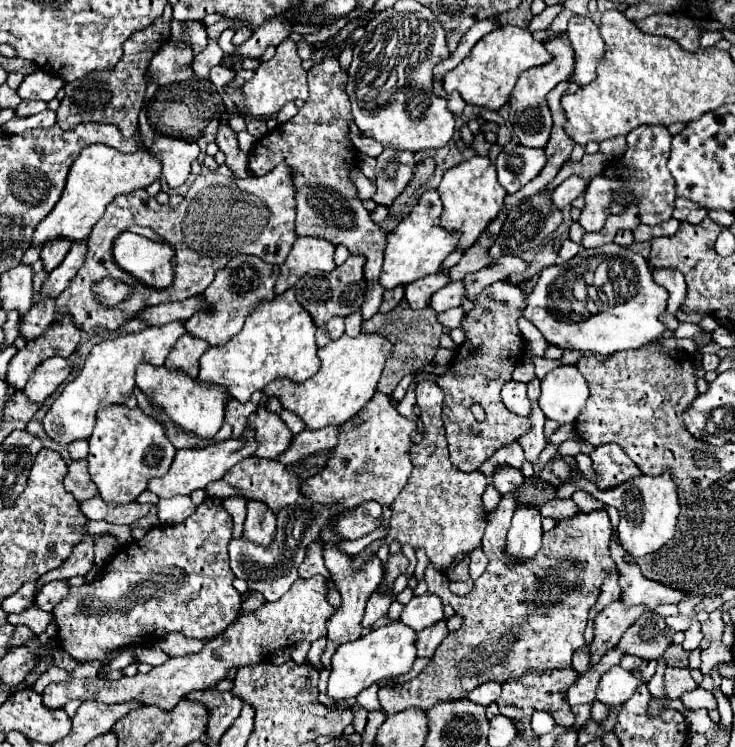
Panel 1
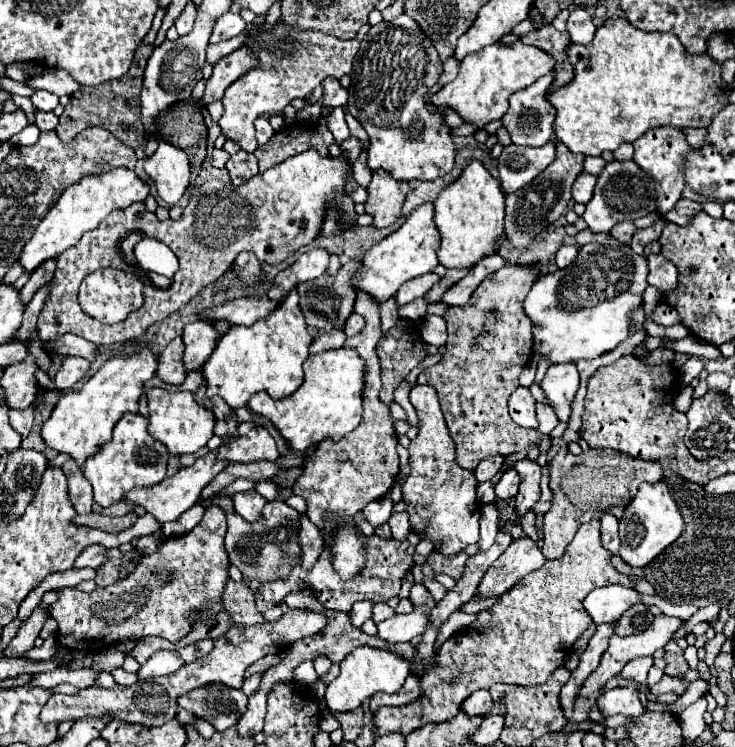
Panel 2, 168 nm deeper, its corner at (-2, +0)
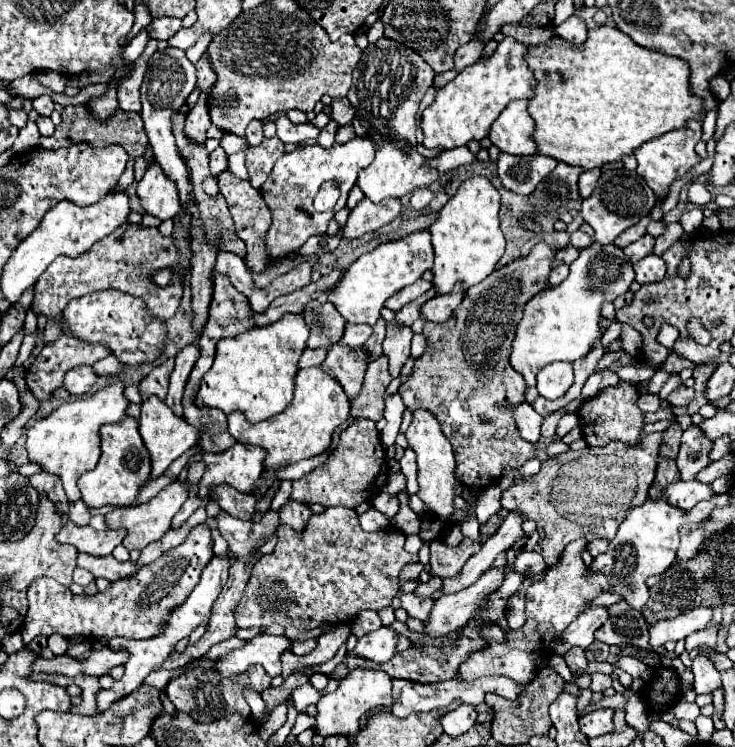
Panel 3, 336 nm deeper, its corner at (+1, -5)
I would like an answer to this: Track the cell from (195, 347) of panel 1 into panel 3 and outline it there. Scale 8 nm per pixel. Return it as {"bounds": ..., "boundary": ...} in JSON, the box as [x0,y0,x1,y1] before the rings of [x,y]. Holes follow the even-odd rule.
{"bounds":[139,358,173,400],"boundary":[[[167,358],[163,364],[155,366],[139,384],[141,396],[149,398],[149,396],[159,396],[161,400],[167,396],[167,388],[169,388],[169,376],[173,370],[173,358]]]}

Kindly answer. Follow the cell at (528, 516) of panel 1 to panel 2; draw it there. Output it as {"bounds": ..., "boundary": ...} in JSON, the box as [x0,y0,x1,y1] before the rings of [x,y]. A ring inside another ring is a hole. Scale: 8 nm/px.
{"bounds":[476,537,546,597],"boundary":[[[524,537],[516,539],[508,545],[508,549],[490,565],[486,575],[482,577],[476,593],[480,597],[502,595],[512,589],[524,575],[540,569],[546,563],[546,557],[538,549],[538,545]]]}

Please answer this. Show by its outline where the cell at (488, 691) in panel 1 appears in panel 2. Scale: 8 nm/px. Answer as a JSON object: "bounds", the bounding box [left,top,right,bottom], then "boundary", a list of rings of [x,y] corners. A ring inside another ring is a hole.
{"bounds":[460,689,492,717],"boundary":[[[480,689],[480,691],[474,691],[472,695],[468,695],[462,705],[460,705],[460,711],[468,717],[480,717],[480,715],[486,715],[492,707],[492,697],[486,689]]]}

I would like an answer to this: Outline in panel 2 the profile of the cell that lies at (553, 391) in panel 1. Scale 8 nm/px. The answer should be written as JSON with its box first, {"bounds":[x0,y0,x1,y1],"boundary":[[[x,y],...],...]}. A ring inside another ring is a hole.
{"bounds":[542,363,578,411],"boundary":[[[558,363],[558,365],[550,365],[544,381],[542,381],[542,389],[546,393],[546,397],[552,401],[556,411],[568,409],[572,405],[574,393],[578,391],[578,369],[574,363]]]}

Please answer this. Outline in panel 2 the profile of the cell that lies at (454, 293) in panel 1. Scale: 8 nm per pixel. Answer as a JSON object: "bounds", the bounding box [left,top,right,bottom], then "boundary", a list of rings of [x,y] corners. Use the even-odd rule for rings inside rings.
{"bounds":[398,299,428,321],"boundary":[[[418,299],[418,301],[412,301],[404,307],[400,307],[398,315],[404,319],[410,319],[410,321],[420,321],[426,315],[426,307],[428,307],[428,303],[424,299]]]}

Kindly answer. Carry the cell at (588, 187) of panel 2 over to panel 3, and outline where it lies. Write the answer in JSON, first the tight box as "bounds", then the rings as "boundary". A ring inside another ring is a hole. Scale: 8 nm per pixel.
{"bounds":[579,168,601,198],"boundary":[[[595,168],[595,170],[585,170],[581,176],[579,176],[579,194],[581,198],[589,198],[589,194],[595,190],[595,184],[601,176],[601,170]]]}

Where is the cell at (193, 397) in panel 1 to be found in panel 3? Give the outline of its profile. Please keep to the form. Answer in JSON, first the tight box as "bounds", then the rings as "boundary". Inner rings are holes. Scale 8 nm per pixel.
{"bounds":[139,396,199,476],"boundary":[[[151,396],[141,404],[141,418],[139,418],[139,432],[141,438],[147,446],[147,450],[151,452],[151,476],[161,476],[167,466],[179,458],[183,452],[187,452],[189,448],[193,448],[199,442],[199,430],[195,430],[195,426],[187,424],[187,420],[183,416],[175,416],[175,412],[159,398]]]}

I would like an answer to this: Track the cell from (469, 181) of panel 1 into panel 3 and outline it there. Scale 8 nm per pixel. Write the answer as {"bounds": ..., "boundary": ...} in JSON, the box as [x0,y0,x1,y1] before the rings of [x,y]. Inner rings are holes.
{"bounds":[431,178,505,294],"boundary":[[[467,178],[455,196],[439,210],[431,232],[431,244],[435,252],[433,262],[433,286],[439,294],[453,290],[457,282],[463,282],[465,290],[473,284],[485,280],[493,270],[499,258],[505,252],[505,238],[499,228],[499,192],[487,178]]]}

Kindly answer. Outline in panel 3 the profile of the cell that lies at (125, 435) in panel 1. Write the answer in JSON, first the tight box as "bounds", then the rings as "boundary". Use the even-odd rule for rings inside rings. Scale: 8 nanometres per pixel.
{"bounds":[79,418,151,508],"boundary":[[[123,418],[121,422],[101,426],[101,460],[95,470],[79,478],[81,498],[89,508],[103,506],[131,506],[137,502],[141,488],[151,478],[151,454],[145,448],[135,418]]]}

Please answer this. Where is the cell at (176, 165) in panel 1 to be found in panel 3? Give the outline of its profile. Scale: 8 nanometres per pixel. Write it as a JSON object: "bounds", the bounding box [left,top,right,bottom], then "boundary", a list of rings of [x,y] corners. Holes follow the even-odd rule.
{"bounds":[137,162,181,220],"boundary":[[[157,162],[151,164],[145,176],[139,180],[137,194],[141,198],[143,210],[161,220],[175,218],[181,208],[179,190],[175,190],[175,182],[171,182],[171,178],[163,174],[163,168]]]}

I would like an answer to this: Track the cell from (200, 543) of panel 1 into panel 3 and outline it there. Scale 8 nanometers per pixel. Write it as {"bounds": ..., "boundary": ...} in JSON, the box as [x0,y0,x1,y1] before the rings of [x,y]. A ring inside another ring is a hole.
{"bounds":[23,524,213,644],"boundary":[[[207,524],[195,526],[187,540],[179,544],[177,548],[171,548],[161,558],[157,558],[153,564],[143,566],[133,578],[117,580],[111,590],[97,592],[93,596],[81,594],[75,596],[69,588],[61,586],[53,578],[37,578],[31,588],[27,590],[29,598],[29,612],[23,624],[23,640],[29,644],[35,636],[51,636],[61,634],[65,638],[133,638],[133,640],[145,640],[155,638],[163,632],[165,618],[171,610],[181,606],[187,600],[187,594],[199,584],[203,566],[211,562],[213,558],[213,538],[211,528]]]}

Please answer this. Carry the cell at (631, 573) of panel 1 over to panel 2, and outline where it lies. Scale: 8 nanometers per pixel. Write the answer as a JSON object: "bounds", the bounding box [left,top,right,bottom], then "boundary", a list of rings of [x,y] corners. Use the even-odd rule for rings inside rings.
{"bounds":[584,585,640,625],"boundary":[[[610,585],[594,589],[584,599],[584,609],[596,625],[616,621],[630,605],[640,603],[640,593],[622,585]]]}

